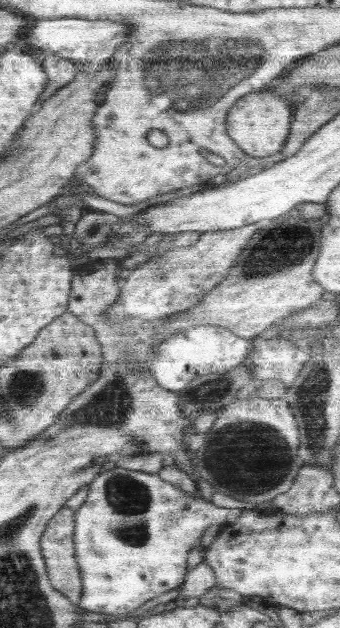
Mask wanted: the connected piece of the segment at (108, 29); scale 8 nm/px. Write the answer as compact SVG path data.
M86 18L35 19L33 25L23 33L27 45L37 47L74 61L81 74L93 74L112 58L114 51L127 41L131 26L109 20L87 20Z

